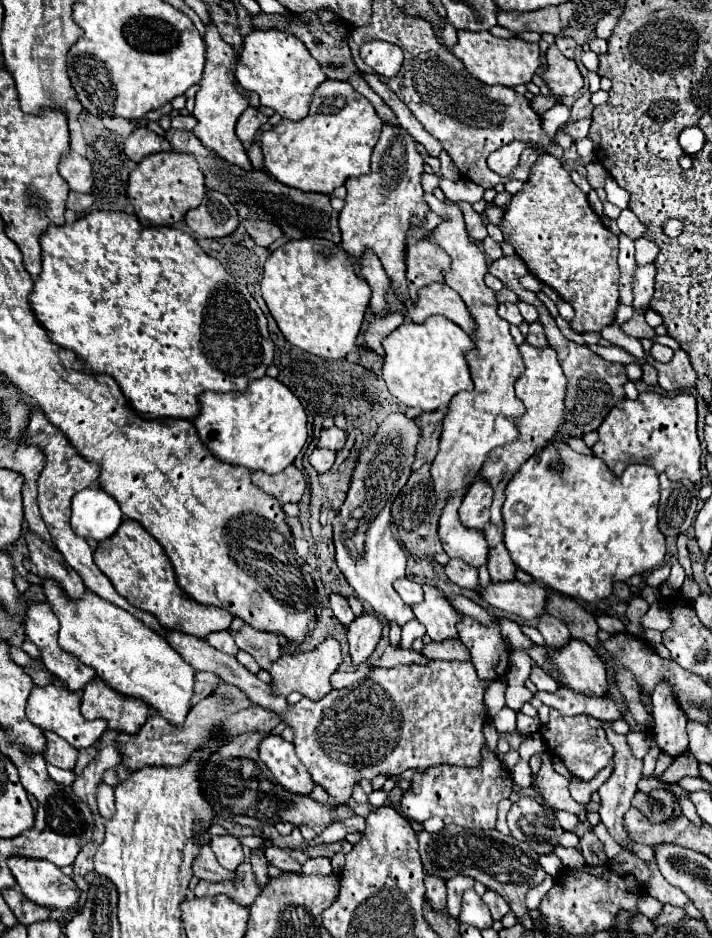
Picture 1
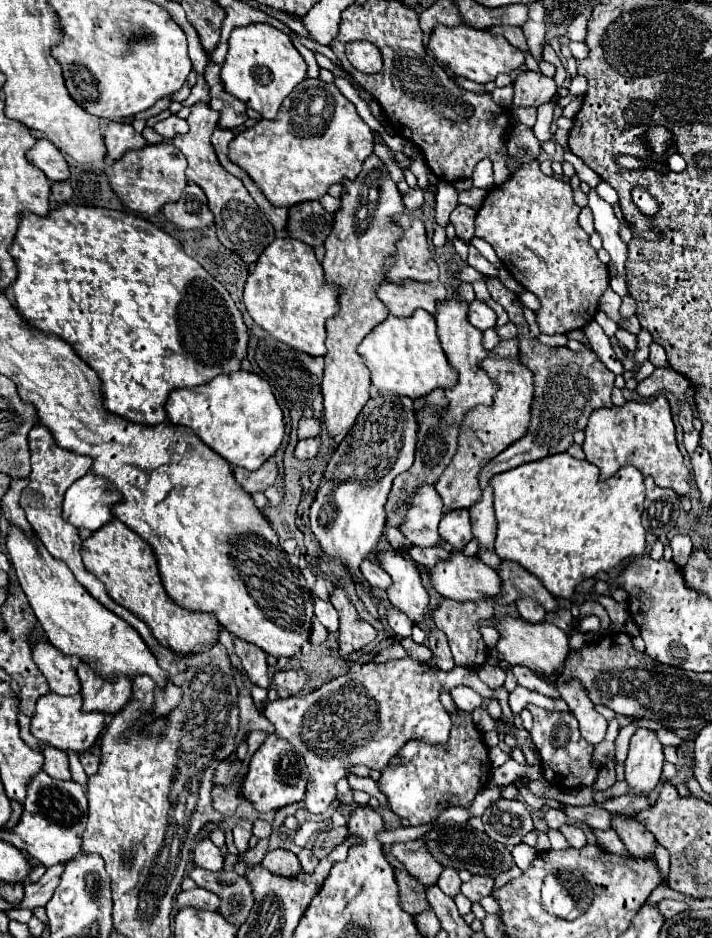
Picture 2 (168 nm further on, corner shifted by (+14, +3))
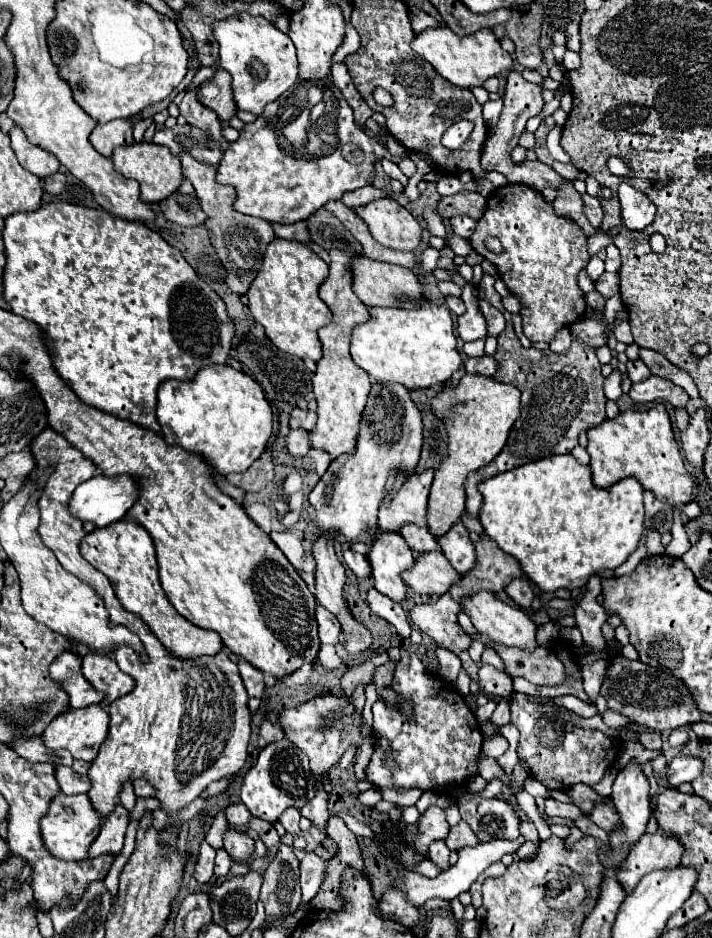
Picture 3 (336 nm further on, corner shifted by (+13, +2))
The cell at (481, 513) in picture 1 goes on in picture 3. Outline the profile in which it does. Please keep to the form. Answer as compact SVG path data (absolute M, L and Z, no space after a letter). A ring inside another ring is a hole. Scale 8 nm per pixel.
M457 521L441 539L439 545L445 553L445 557L449 559L449 563L459 571L459 573L467 573L473 563L475 563L475 545L469 539L469 529Z

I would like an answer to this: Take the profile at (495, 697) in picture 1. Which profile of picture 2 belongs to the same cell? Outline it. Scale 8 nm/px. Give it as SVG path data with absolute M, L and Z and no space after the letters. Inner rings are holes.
M458 686L458 688L450 690L450 696L452 696L454 704L464 712L472 712L474 708L478 708L482 704L482 698L474 690L464 688L464 686Z

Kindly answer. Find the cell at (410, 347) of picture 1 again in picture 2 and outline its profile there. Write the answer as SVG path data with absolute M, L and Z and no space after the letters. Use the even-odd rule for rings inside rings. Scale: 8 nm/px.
M416 310L408 318L388 316L360 342L358 354L366 360L372 374L372 386L380 392L396 392L398 396L416 400L430 394L434 388L452 388L458 380L442 352L436 334L436 318L426 310Z

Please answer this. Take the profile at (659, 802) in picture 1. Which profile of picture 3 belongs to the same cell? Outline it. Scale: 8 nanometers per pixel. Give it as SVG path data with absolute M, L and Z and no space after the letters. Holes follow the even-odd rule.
M583 783L573 785L571 789L567 789L567 793L573 797L575 805L579 805L579 807L581 807L581 811L583 811L585 815L589 815L589 813L591 813L591 809L595 807L595 803L599 803L599 801L605 801L605 799L607 799L607 797L601 797L599 793L595 793L595 789L593 789L593 787L583 785Z

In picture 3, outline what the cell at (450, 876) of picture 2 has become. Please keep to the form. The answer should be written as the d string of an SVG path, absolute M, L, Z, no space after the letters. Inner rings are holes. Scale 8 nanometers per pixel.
M435 841L433 845L431 845L431 849L429 849L429 859L437 865L437 867L441 867L441 871L447 871L449 867L451 867L451 863L449 863L449 847L445 845L445 841Z

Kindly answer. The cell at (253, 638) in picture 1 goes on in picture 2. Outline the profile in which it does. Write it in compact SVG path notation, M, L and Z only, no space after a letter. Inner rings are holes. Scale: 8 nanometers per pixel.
M234 640L236 654L242 660L242 666L250 678L252 684L260 688L270 686L270 676L268 676L268 664L266 664L266 654L260 648L254 648L254 644L246 644L242 640Z

